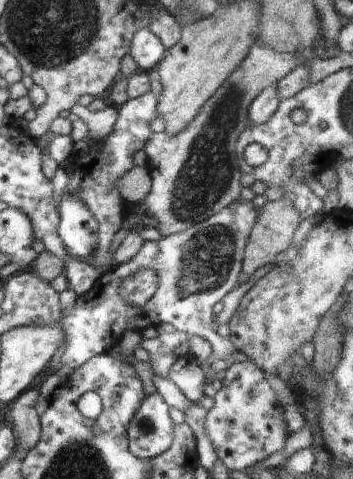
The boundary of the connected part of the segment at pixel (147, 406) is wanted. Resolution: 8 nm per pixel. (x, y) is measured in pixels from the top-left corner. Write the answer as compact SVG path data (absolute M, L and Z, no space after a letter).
M159 392L148 395L133 415L128 439L130 450L139 459L153 459L173 443L169 407Z

